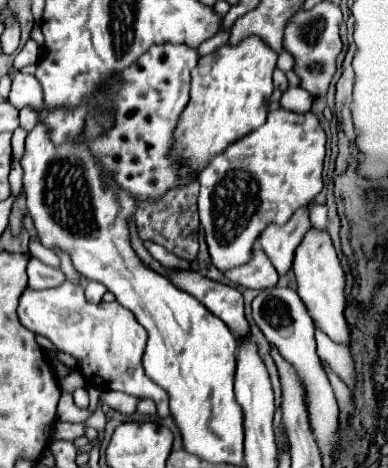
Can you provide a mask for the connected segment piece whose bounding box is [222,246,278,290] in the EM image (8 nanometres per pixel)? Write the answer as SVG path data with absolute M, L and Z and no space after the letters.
M258 246L252 250L252 260L248 260L248 264L242 264L240 268L228 268L228 272L222 274L234 284L244 288L254 288L254 290L272 288L278 282L276 268Z

